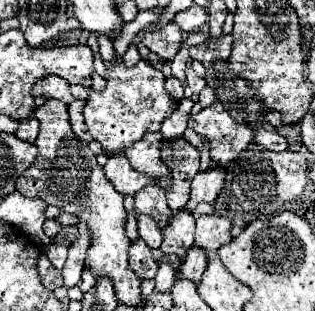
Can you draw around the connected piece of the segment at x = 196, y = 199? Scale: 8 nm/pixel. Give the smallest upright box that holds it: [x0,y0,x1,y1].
[185,164,227,212]

